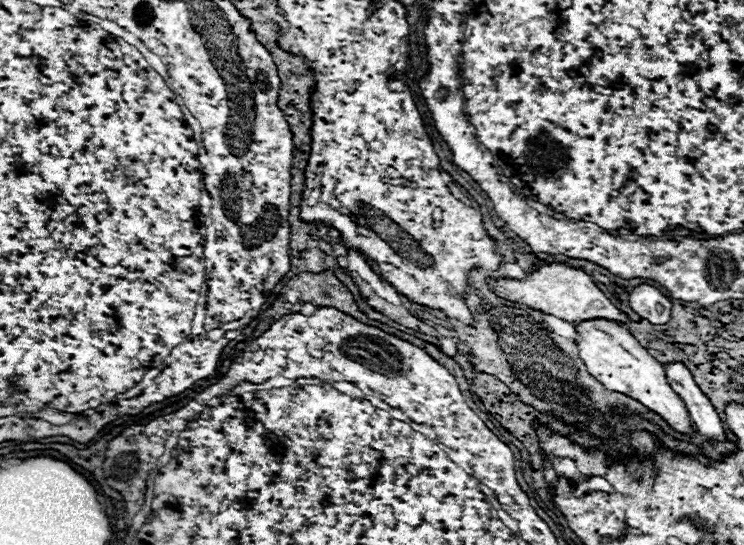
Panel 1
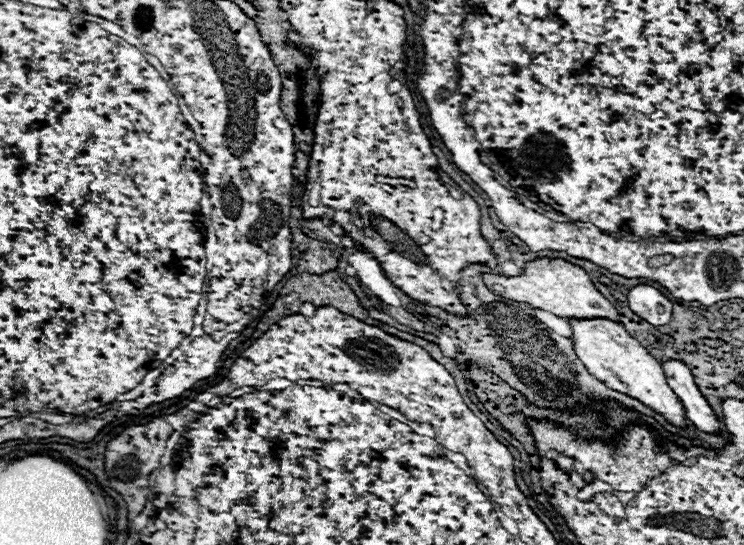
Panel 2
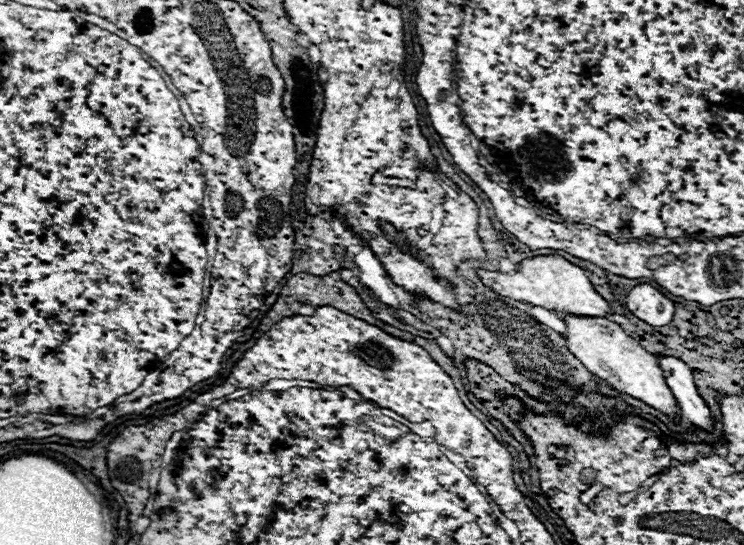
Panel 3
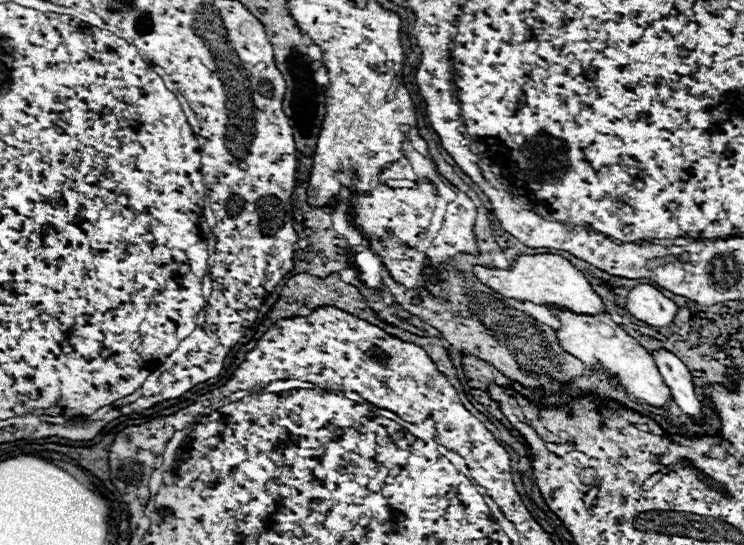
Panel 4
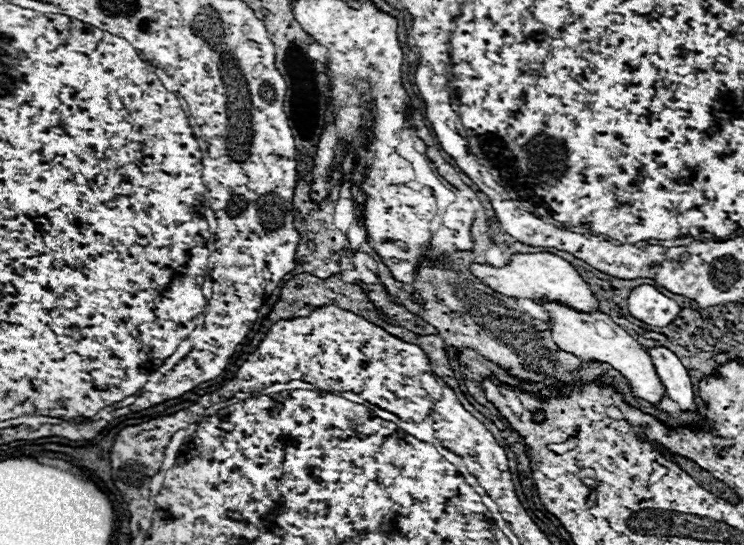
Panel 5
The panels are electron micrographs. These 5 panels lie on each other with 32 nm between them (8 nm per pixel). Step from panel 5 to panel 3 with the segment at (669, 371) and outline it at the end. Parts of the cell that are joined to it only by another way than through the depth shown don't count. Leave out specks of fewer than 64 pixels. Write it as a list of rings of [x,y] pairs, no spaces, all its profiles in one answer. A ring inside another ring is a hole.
[[[658,356],[658,366],[660,366],[660,370],[666,378],[666,384],[672,390],[682,414],[688,420],[692,420],[696,426],[712,430],[714,424],[712,424],[710,410],[696,390],[690,368],[674,356]]]

